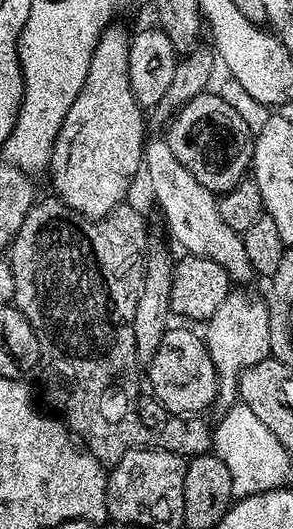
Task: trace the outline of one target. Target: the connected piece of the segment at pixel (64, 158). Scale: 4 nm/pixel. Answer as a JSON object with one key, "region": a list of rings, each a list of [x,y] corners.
{"region":[[[108,28],[99,37],[89,60],[89,72],[69,112],[65,112],[49,162],[54,193],[59,201],[84,218],[104,218],[120,205],[143,164],[145,110],[133,96],[129,84],[131,40],[128,31],[115,29]]]}

